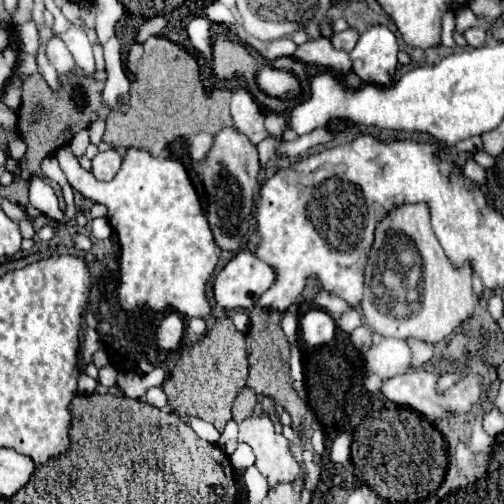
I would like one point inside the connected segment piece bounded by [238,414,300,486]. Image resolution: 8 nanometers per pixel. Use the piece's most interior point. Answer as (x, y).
(274, 461)

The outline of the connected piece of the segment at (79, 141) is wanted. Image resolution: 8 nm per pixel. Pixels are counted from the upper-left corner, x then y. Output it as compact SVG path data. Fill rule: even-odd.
M80 130L80 132L78 132L74 138L72 138L72 142L70 142L70 148L72 148L72 152L74 152L76 156L82 156L82 154L86 152L88 144L90 144L88 130Z

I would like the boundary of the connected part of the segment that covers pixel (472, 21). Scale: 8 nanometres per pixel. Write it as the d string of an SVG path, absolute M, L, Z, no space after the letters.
M468 6L460 8L460 12L456 14L456 22L458 22L456 24L456 32L458 34L464 34L472 26L484 26L484 20L478 18L478 16L474 16L474 12Z

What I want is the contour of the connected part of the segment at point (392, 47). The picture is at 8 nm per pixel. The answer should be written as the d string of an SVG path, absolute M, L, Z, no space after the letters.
M386 26L368 28L350 52L352 72L368 84L390 84L396 74L396 36Z

